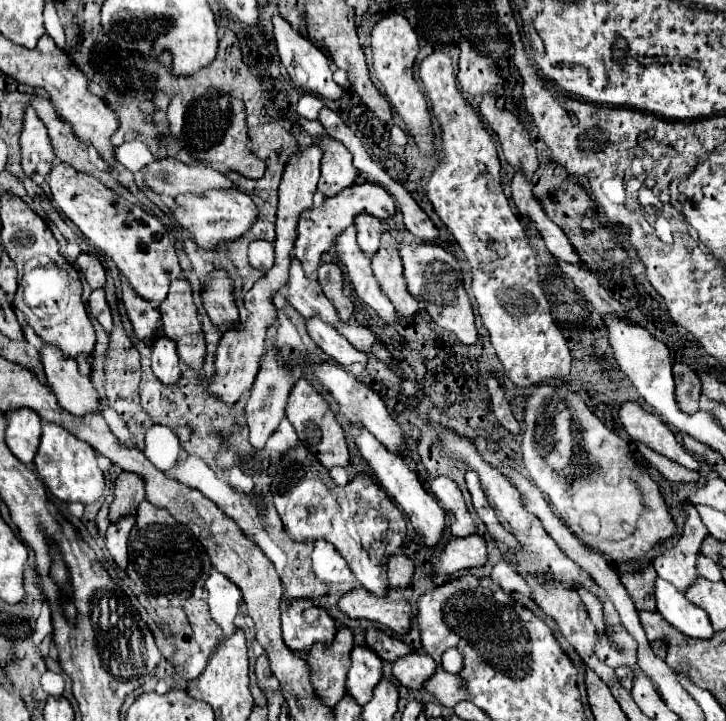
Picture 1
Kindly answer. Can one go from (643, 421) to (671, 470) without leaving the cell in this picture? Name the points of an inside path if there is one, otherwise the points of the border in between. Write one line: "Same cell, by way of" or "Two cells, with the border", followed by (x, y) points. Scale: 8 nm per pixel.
Two cells, with the border (634, 443), (636, 441), (645, 443), (655, 452), (691, 470)

